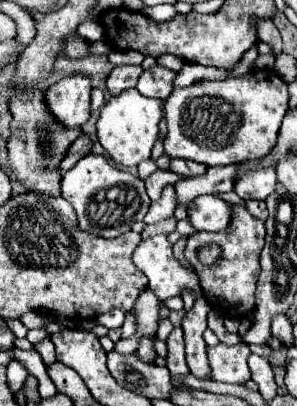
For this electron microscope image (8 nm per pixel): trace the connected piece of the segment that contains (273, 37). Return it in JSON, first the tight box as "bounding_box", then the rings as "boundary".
{"bounding_box":[257,18,281,54],"boundary":[[[259,18],[257,20],[257,38],[261,42],[271,44],[275,54],[281,52],[281,36],[279,36],[279,30],[275,28],[273,20],[269,20],[269,18]]]}

